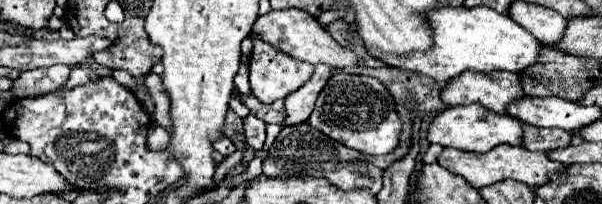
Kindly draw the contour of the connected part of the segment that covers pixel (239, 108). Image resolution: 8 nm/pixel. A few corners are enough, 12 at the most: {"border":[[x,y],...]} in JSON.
{"border":[[237,89],[230,97],[229,106],[239,117],[245,118],[250,111],[240,102]]}

